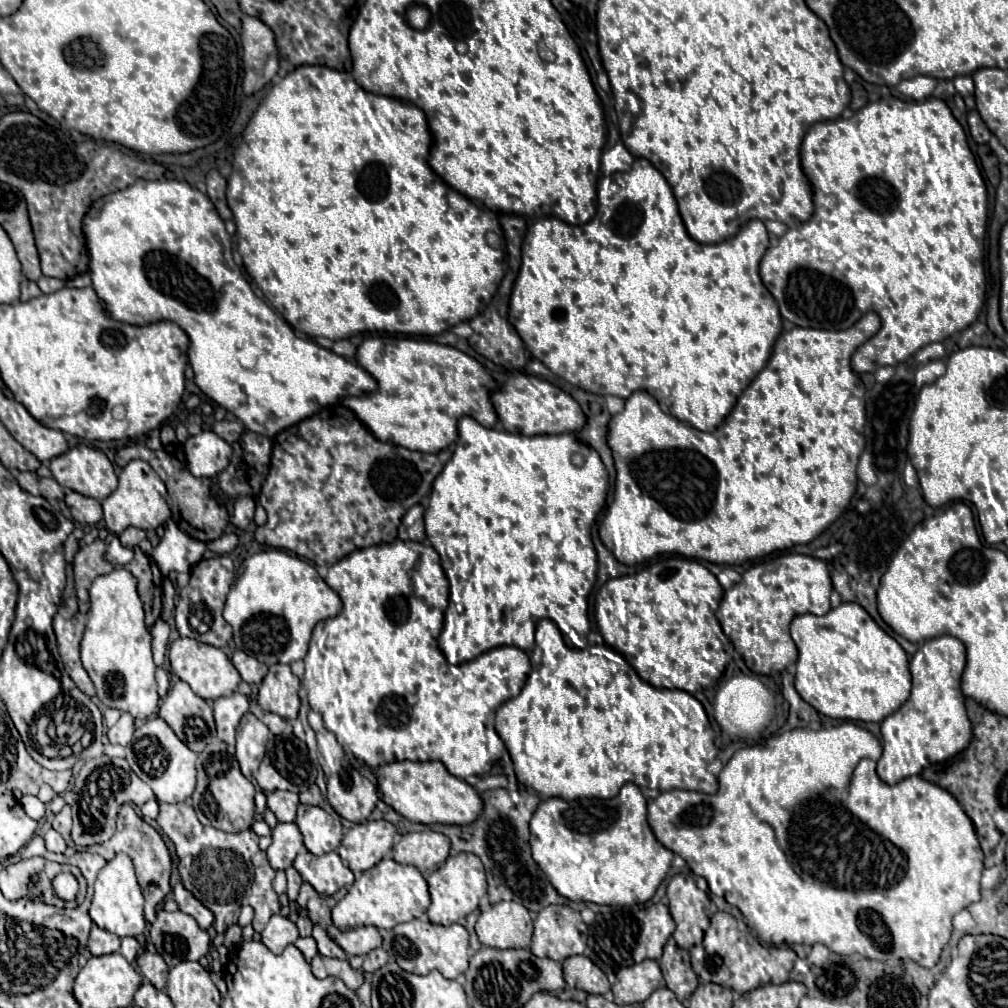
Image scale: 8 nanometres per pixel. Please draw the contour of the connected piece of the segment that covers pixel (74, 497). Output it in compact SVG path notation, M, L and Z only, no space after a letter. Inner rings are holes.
M65 488L65 504L73 520L79 524L97 524L103 518L101 502L95 498L87 498L75 490Z

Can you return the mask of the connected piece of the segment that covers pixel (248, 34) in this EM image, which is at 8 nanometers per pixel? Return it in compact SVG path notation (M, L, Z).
M257 16L243 18L243 62L245 78L243 92L253 94L261 90L279 70L279 50L275 48L275 34Z

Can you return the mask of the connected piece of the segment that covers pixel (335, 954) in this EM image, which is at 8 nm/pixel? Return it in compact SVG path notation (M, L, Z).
M319 924L313 926L313 938L315 938L317 948L319 948L319 952L321 952L323 956L331 956L331 958L347 958L347 954L343 952L343 948L341 948L335 940L331 940L331 938L327 936L327 932L325 932L323 926L319 926Z

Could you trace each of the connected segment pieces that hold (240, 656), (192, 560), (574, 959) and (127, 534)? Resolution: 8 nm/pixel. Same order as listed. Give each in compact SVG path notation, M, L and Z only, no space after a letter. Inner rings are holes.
M237 650L231 660L233 660L233 666L239 670L241 678L249 684L261 684L263 676L267 674L267 666L257 662L253 656L247 656L243 650Z
M173 520L165 522L165 532L159 544L151 550L151 558L157 562L163 576L169 572L189 572L205 554L207 544L191 538Z
M569 956L563 962L565 982L571 988L585 990L587 994L601 994L609 996L609 980L603 970L599 970L587 956Z
M127 528L125 532L121 532L119 534L119 540L121 540L121 544L125 546L125 548L133 548L133 546L137 546L141 540L145 540L145 530L141 530L141 528Z

